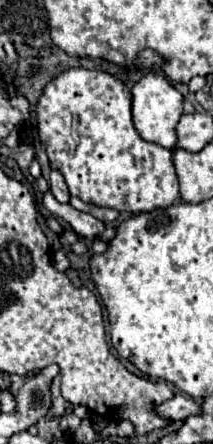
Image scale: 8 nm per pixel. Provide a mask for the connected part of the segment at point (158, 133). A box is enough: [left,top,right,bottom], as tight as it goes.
[133,70,183,150]

